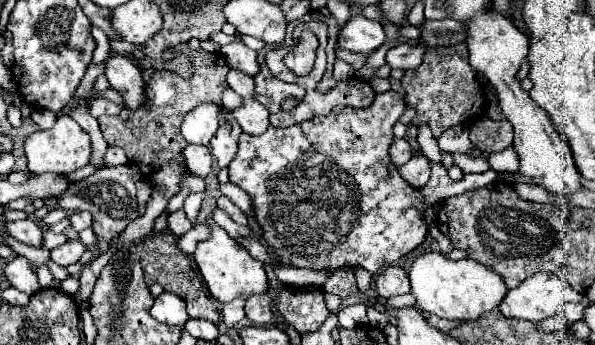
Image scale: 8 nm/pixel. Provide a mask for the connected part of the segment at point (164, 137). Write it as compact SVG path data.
M186 42L180 44L180 52L184 52L192 64L194 64L194 76L190 80L184 80L172 72L154 72L154 76L150 78L148 86L146 86L146 96L148 96L148 106L136 110L134 114L130 114L126 120L124 118L116 118L116 116L100 116L98 124L100 130L108 142L108 146L120 146L124 148L128 160L132 164L136 164L142 172L142 176L146 180L150 180L154 184L154 192L146 204L146 214L142 218L132 220L132 224L124 230L124 234L110 246L108 254L94 258L90 264L84 266L82 274L80 274L80 290L76 292L74 300L78 304L88 302L90 292L94 288L94 282L100 276L100 270L108 264L110 254L116 252L120 246L142 240L146 234L150 234L154 230L154 220L164 212L168 200L180 192L180 182L184 180L184 176L188 174L186 168L186 160L182 156L182 150L186 148L186 140L180 134L180 124L184 120L184 116L194 110L198 104L204 102L212 102L212 104L222 104L222 92L228 90L228 82L226 82L226 74L228 74L228 64L226 60L222 60L222 54L218 52L206 52L206 50L190 50Z

